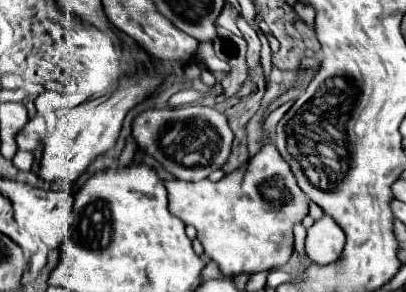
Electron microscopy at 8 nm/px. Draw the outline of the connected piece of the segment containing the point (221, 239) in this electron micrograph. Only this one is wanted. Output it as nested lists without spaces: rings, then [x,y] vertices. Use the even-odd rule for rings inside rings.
[[[266,145],[250,158],[248,163],[239,167],[236,171],[226,174],[226,177],[218,183],[212,183],[210,179],[202,181],[166,181],[166,189],[170,199],[170,213],[174,213],[178,219],[182,219],[186,225],[194,225],[198,231],[198,239],[204,247],[204,253],[218,263],[220,271],[224,275],[238,275],[238,273],[258,273],[258,271],[270,271],[276,265],[284,265],[294,249],[294,235],[292,225],[294,221],[302,221],[308,213],[308,199],[298,189],[294,175],[290,173],[290,167],[280,157],[275,145]]]

